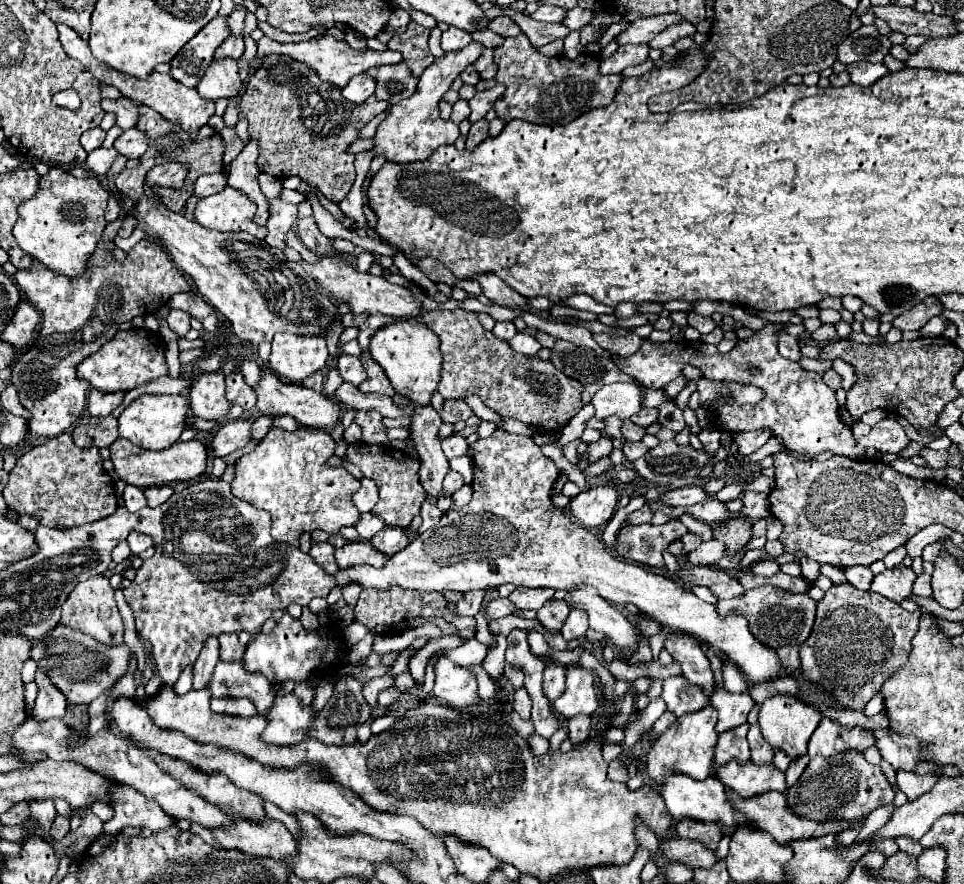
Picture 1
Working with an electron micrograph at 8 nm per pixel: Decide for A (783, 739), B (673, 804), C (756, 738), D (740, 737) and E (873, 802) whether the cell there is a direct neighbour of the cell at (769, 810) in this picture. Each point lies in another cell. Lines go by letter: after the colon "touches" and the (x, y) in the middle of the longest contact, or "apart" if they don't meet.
A: apart
B: touches (738, 810)
C: apart
D: apart
E: touches (813, 818)

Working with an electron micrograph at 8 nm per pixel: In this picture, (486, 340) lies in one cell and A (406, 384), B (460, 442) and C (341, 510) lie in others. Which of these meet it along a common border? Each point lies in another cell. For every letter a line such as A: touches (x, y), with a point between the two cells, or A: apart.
A: touches (439, 347)
B: apart
C: apart

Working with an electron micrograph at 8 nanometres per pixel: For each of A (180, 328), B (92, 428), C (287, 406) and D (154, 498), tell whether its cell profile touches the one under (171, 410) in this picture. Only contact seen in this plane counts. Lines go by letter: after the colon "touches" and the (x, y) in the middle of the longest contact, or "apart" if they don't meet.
A: apart
B: touches (117, 428)
C: apart
D: apart

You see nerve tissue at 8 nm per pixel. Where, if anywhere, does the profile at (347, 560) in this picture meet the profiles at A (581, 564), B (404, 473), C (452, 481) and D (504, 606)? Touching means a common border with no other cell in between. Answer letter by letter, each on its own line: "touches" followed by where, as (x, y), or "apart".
A: touches (366, 564)
B: apart
C: apart
D: apart

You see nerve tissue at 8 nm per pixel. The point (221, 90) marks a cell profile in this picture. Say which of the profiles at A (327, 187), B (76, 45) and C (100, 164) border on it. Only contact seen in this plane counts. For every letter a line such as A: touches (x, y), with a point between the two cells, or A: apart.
A: touches (243, 90)
B: touches (202, 96)
C: apart

